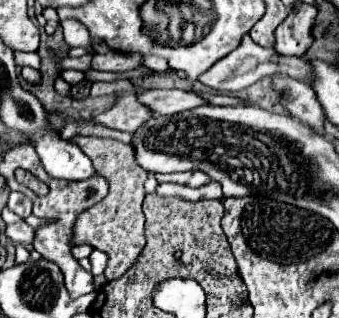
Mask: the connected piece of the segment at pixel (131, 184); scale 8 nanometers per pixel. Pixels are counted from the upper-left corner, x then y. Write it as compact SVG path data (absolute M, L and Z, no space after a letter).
M74 136L70 140L76 142L86 152L86 156L90 156L96 170L102 170L102 174L110 182L108 196L96 206L92 206L90 210L82 212L82 216L78 216L78 224L74 226L74 244L90 244L98 250L104 250L110 256L104 271L109 282L121 277L134 264L136 256L146 244L144 240L146 218L142 212L142 202L146 196L144 182L150 176L150 172L136 162L136 150L128 144L110 138L94 138L94 136Z

